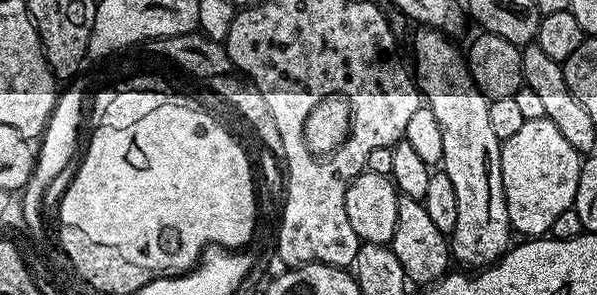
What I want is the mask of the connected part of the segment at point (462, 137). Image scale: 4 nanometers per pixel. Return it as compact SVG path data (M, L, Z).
M419 27L414 30L415 38L411 41L411 49L415 52L415 69L413 65L413 76L417 82L417 88L425 98L426 108L433 111L433 115L437 115L437 123L441 123L441 147L443 148L443 159L441 162L441 172L449 175L449 180L453 183L453 192L457 195L457 227L453 227L453 231L449 235L449 244L451 247L451 256L456 262L459 261L471 271L478 271L488 265L495 264L504 253L507 252L509 246L512 244L513 230L511 228L511 220L509 219L509 207L505 203L505 187L501 179L501 142L497 139L497 135L493 135L493 127L489 123L489 101L484 97L478 89L475 88L471 80L471 71L467 67L464 54L459 53L459 49L455 46L456 42L452 38L437 32L436 29L428 29L426 27Z

